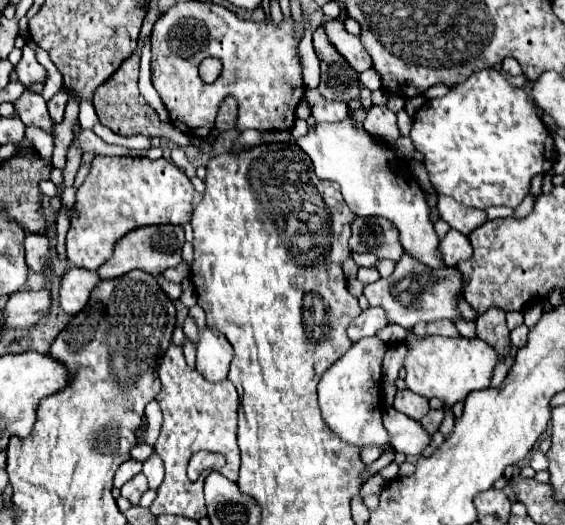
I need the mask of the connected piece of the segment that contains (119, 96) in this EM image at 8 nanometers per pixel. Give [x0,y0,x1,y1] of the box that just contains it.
[92,53,190,147]

